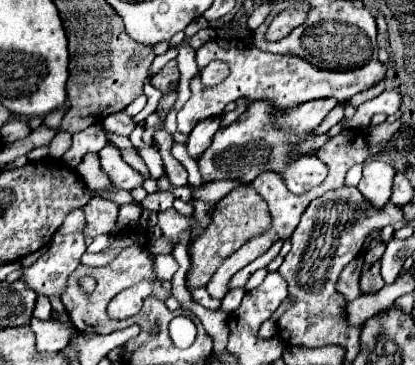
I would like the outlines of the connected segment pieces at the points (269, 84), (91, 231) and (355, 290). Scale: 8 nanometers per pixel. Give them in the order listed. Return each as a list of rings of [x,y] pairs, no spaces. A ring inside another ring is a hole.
[[[216,38],[206,42],[202,48],[196,50],[196,62],[198,68],[206,68],[208,62],[222,60],[230,66],[230,74],[216,86],[204,88],[200,82],[200,74],[192,78],[190,100],[178,110],[178,132],[188,136],[194,128],[196,120],[204,120],[208,116],[220,116],[224,108],[230,102],[236,102],[238,98],[246,100],[266,100],[276,108],[294,108],[302,102],[314,100],[314,98],[336,98],[340,104],[348,102],[354,94],[374,86],[378,80],[386,76],[386,68],[380,60],[370,60],[366,66],[350,70],[350,72],[334,72],[334,70],[322,70],[314,68],[314,64],[298,58],[298,56],[278,56],[278,54],[266,54],[258,48],[242,42],[240,38]]]
[[[94,196],[84,208],[86,214],[86,236],[98,234],[118,234],[116,220],[118,220],[118,204],[100,196]]]
[[[350,262],[348,266],[344,266],[344,270],[340,272],[340,280],[336,282],[336,290],[338,290],[348,302],[362,296],[359,287],[362,266],[363,262]]]

